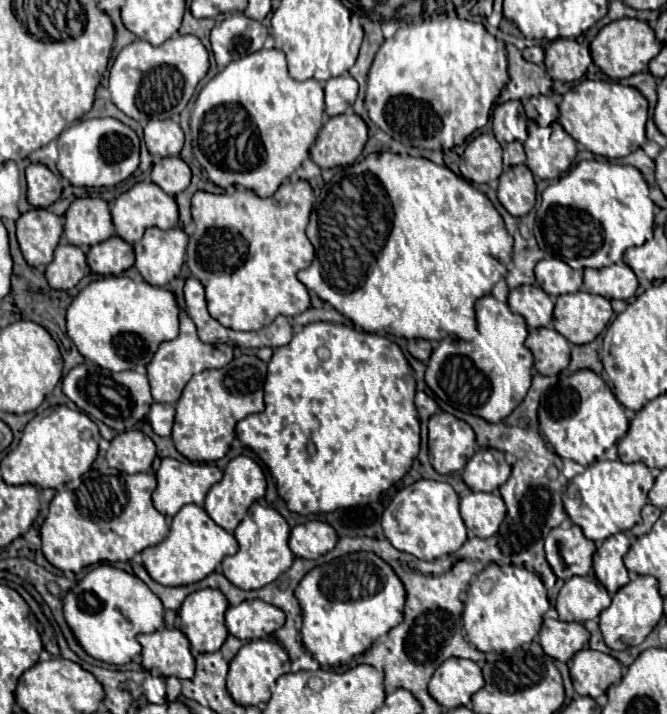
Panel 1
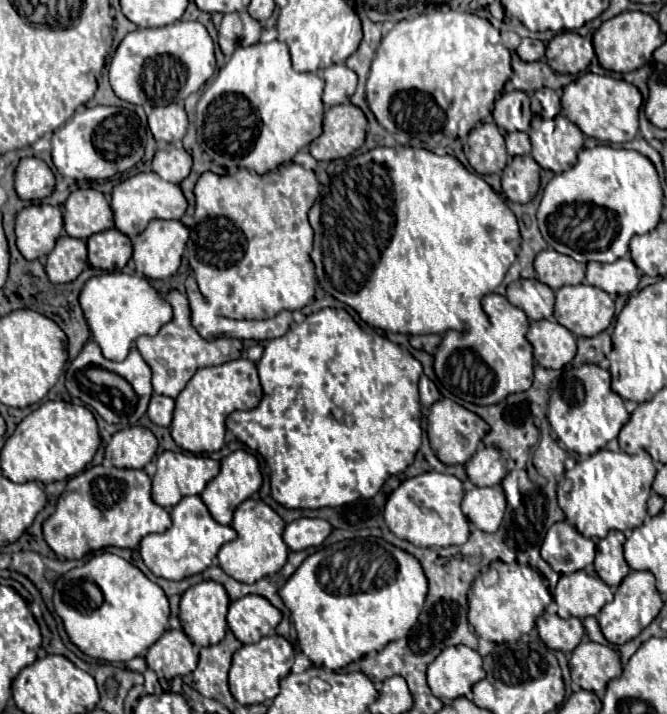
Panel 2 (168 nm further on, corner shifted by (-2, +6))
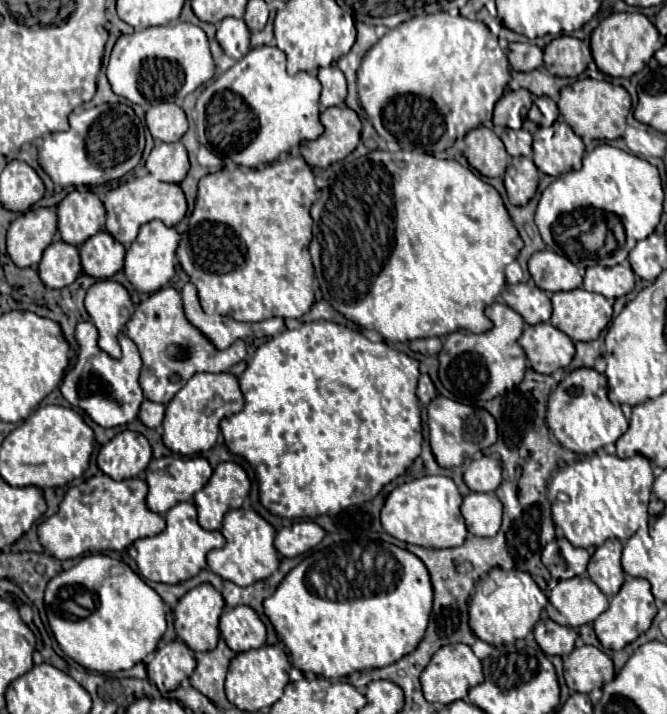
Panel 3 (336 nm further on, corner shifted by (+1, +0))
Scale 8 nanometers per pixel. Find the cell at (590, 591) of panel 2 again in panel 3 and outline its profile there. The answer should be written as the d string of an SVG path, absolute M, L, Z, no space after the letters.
M574 576L560 580L548 596L548 616L570 628L594 622L604 610L608 610L608 598L588 576Z

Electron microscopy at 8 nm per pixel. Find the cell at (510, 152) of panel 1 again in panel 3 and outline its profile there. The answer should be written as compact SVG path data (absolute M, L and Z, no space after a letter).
M508 130L500 134L510 156L532 156L532 136L526 130Z

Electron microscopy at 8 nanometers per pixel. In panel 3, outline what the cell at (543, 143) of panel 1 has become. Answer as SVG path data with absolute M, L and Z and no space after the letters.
M562 120L552 124L552 126L548 127L548 130L540 128L534 134L534 164L544 174L560 176L564 172L578 170L582 166L582 156L584 156L584 142L582 142L582 138L578 134L574 134L574 130L566 122L562 122Z

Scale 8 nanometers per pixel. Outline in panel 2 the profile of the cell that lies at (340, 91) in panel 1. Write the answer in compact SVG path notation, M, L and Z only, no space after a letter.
M333 64L325 68L323 78L325 78L323 102L327 106L347 104L357 88L357 74L349 70L345 64Z

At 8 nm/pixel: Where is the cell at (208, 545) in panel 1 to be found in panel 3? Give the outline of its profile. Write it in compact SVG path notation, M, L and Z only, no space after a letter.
M178 502L172 510L166 512L166 528L158 536L140 538L134 542L136 548L136 564L142 578L152 582L176 584L196 576L200 570L206 568L206 554L214 548L224 546L224 536L220 532L204 530L196 520L196 506L194 502Z

